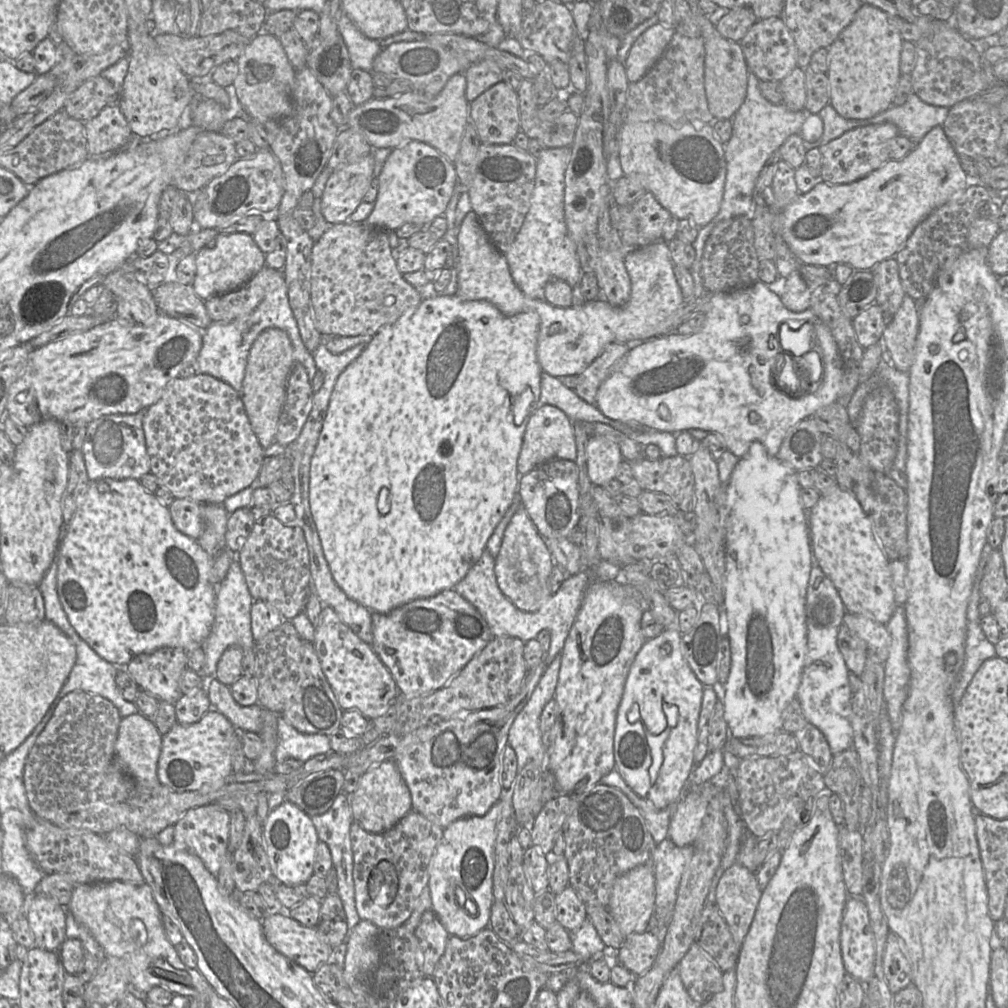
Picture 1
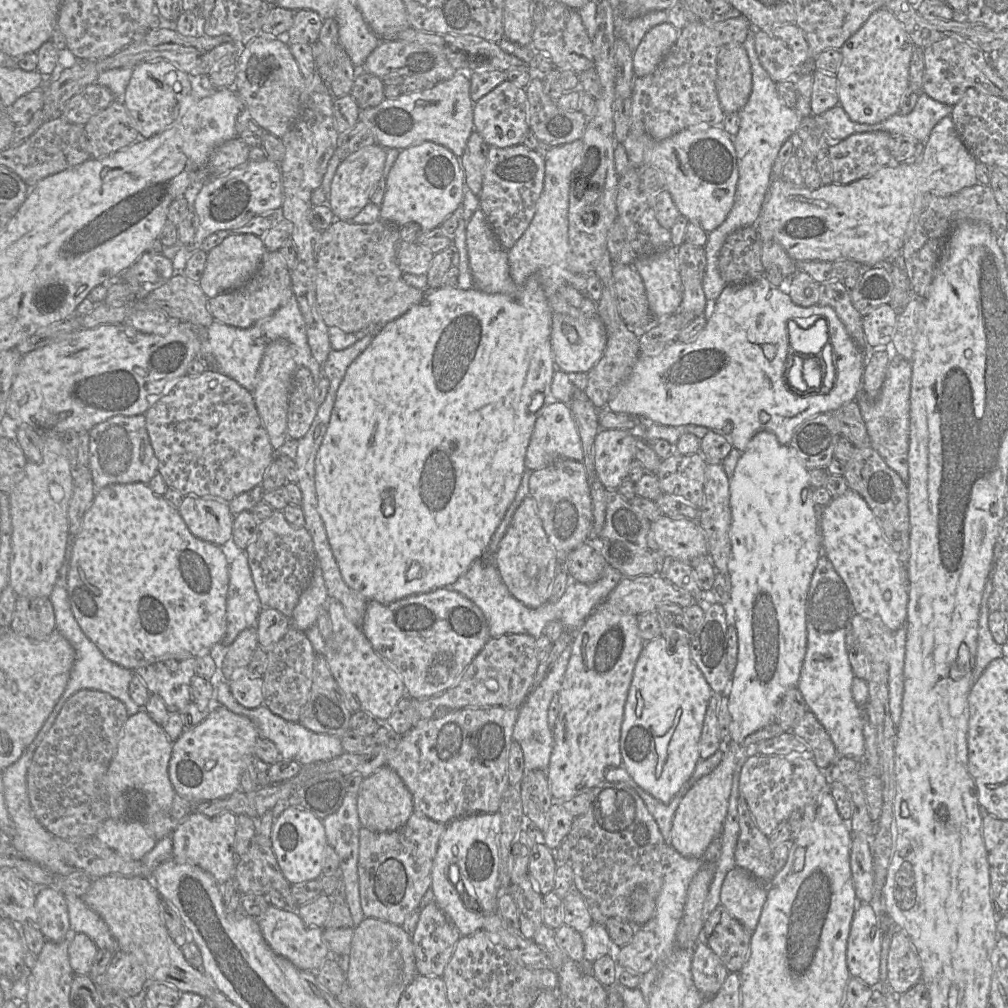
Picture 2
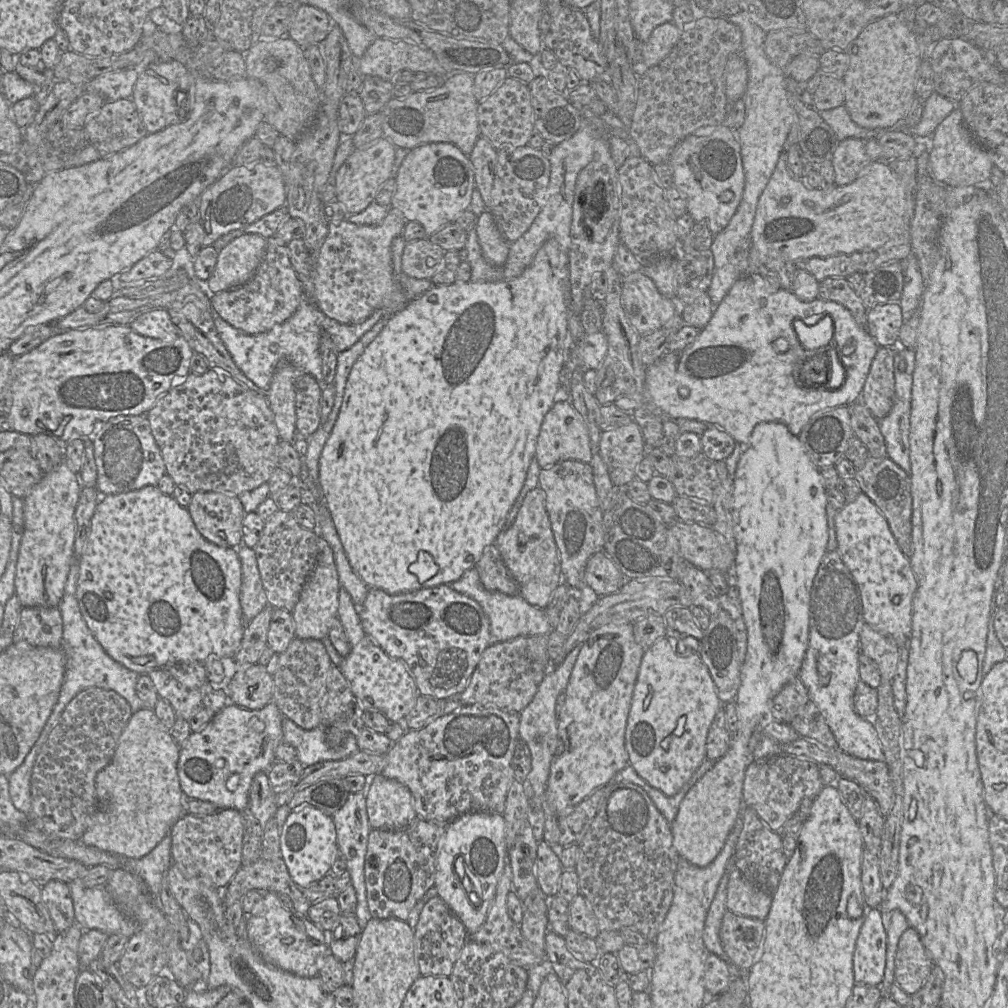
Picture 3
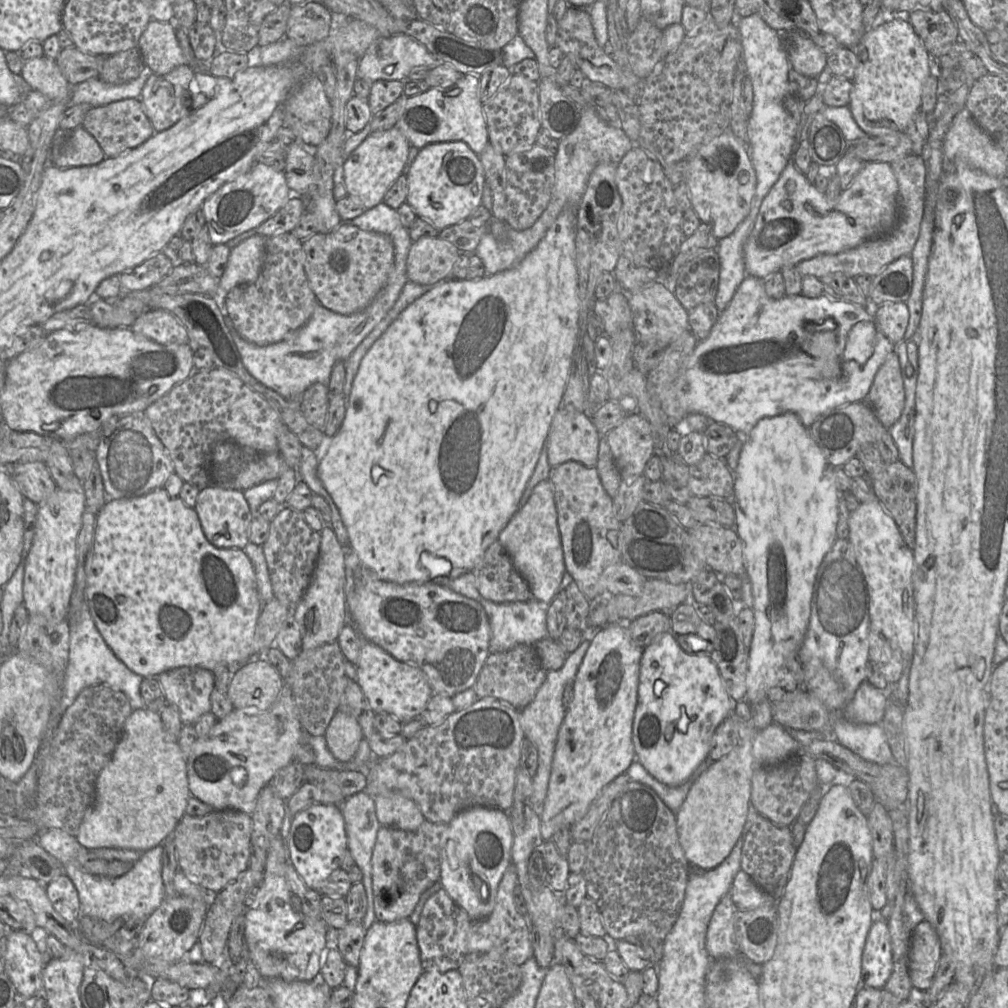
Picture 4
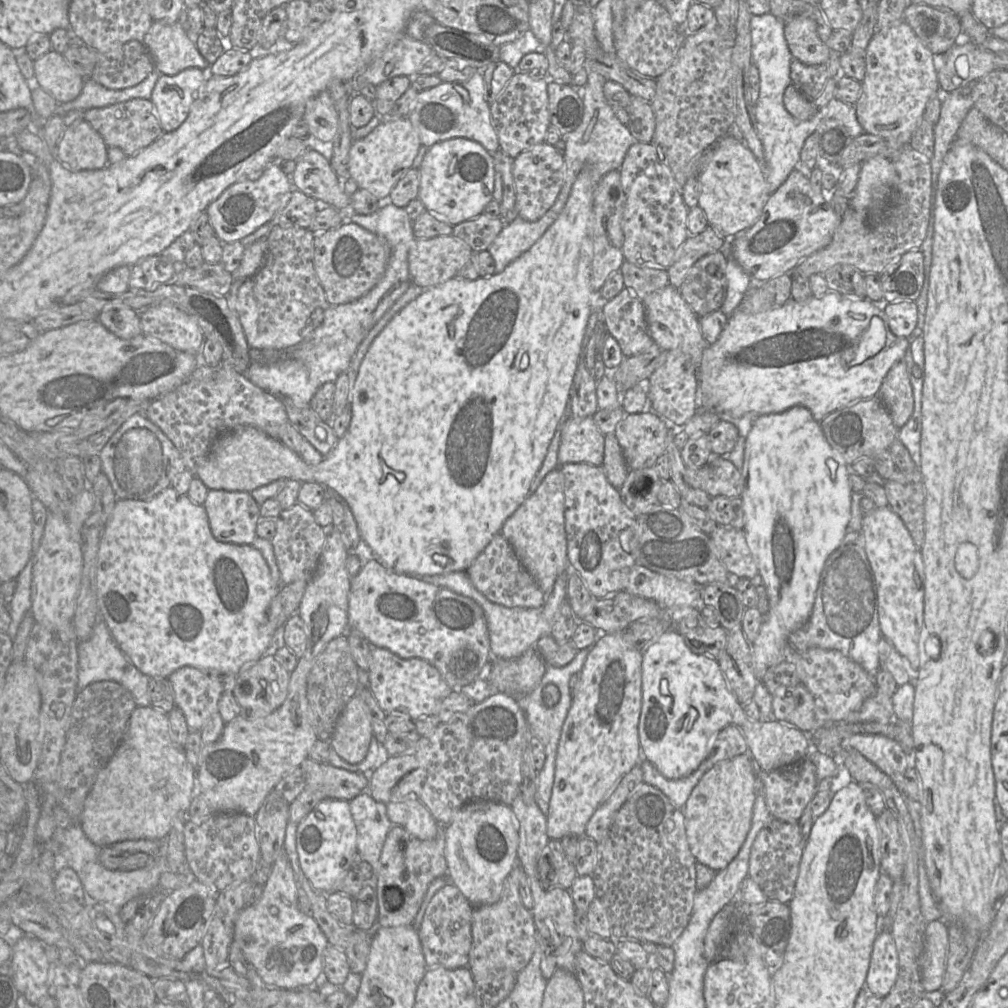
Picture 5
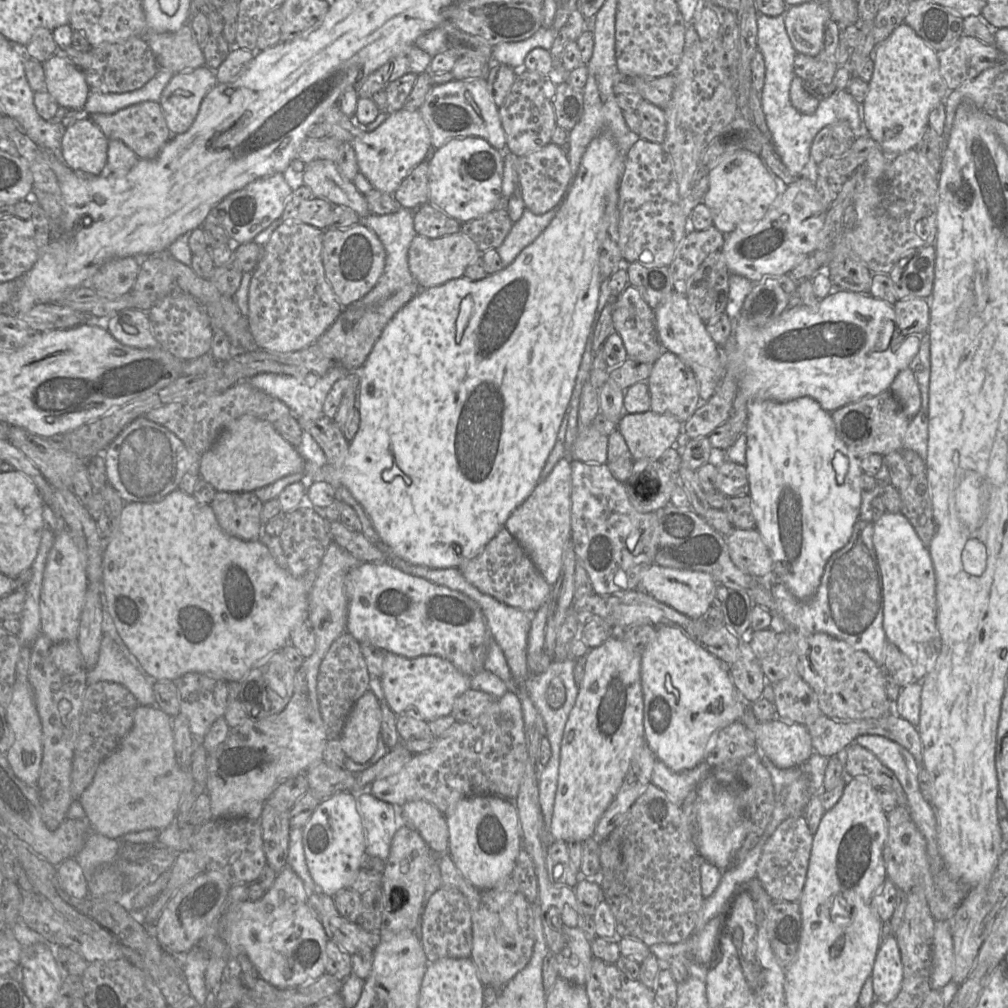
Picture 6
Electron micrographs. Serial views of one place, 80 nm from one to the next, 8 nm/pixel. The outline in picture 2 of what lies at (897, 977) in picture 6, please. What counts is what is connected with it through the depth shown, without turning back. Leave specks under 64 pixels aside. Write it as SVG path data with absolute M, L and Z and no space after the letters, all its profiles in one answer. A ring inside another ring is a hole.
M858 902L847 940L846 962L851 977L876 988L880 982L880 954L883 931L874 908Z

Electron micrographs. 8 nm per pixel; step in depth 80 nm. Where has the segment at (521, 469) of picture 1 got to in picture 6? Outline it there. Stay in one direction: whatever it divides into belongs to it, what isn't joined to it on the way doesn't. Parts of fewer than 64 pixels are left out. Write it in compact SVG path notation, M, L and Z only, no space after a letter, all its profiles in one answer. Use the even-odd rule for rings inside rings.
M590 425L578 432L577 438L567 456L571 460L605 464L607 454L608 435L602 434L594 425Z

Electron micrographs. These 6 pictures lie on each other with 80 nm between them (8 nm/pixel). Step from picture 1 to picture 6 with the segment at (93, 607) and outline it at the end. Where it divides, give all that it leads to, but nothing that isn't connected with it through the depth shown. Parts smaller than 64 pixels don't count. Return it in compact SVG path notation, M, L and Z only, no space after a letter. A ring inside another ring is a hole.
M180 489L172 491L157 502L125 504L119 526L104 550L103 588L107 609L120 637L139 661L142 671L152 680L176 681L186 673L197 672L226 682L239 682L270 652L281 652L290 644L291 632L297 625L308 623L309 591L306 591L303 579L292 576L287 569L280 567L259 540L244 541L227 535L220 528L210 505L200 503Z

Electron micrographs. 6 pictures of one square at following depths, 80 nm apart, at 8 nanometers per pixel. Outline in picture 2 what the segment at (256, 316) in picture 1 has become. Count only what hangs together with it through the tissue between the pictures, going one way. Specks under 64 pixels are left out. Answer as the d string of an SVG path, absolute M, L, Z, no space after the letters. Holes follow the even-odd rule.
M292 293L283 304L271 316L264 318L249 328L237 328L214 320L207 327L210 354L214 360L214 366L207 366L207 369L217 371L253 392L257 383L257 373L267 346L276 340L285 340L294 347L297 355L297 367L308 369L315 382L318 383L322 368L312 356L306 333L306 326L301 314L298 302Z

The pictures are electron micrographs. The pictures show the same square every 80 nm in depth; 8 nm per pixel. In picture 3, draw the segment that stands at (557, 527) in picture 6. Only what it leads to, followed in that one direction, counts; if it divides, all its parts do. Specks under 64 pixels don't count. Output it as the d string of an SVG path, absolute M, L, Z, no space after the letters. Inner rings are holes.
M537 486L526 495L514 522L506 530L501 531L495 544L507 570L519 585L519 595L532 606L545 609L554 590L563 582L563 576L559 551L546 510L546 494L541 487Z

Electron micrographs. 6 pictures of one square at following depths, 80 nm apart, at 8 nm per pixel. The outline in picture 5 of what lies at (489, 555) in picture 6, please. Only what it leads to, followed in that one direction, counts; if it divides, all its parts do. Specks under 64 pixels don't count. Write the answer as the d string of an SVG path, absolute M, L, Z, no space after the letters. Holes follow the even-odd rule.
M501 533L492 539L466 572L476 589L494 603L522 608L543 608L545 604L546 594Z

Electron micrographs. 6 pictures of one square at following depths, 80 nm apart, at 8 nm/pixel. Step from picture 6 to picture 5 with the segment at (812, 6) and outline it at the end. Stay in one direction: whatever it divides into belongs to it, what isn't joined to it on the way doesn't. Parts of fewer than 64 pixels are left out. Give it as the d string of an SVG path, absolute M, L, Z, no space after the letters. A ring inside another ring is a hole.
M796 15L785 21L784 34L793 56L806 65L827 63L831 50L820 39L817 24L806 15Z

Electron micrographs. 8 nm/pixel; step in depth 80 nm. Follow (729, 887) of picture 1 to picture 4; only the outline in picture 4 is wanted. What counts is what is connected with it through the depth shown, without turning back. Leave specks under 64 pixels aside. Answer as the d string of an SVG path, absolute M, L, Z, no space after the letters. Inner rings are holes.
M740 870L733 879L731 899L738 910L754 910L776 904L777 900L762 890L744 871Z

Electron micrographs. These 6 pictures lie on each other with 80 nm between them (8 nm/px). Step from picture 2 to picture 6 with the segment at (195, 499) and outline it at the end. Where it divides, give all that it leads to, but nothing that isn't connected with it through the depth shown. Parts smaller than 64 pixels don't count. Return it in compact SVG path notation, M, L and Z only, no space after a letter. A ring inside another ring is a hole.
M217 491L209 505L227 535L244 541L259 540L264 503L254 492Z

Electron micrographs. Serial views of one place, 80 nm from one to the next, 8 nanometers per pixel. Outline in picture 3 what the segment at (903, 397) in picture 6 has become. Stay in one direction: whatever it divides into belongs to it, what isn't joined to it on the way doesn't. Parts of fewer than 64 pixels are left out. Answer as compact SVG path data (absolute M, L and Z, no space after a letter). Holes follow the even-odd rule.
M879 347L862 390L860 401L876 420L888 415L894 403L894 358L891 347Z

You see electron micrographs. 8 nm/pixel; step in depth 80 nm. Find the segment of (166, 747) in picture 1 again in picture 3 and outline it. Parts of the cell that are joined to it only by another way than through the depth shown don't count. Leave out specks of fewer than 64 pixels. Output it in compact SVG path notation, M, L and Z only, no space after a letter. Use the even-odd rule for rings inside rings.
M232 702L214 714L211 721L199 732L192 732L180 746L177 772L186 799L199 799L214 803L220 809L236 809L240 812L248 807L249 790L253 777L258 772L267 772L275 759L275 750L283 742L281 714L275 703L270 702L260 710L248 710Z

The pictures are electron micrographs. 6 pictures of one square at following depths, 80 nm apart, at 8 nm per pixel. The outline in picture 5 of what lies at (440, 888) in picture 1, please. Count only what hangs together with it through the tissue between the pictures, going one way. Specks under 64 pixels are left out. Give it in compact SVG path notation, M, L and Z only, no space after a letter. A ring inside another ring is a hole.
M472 801L462 806L444 826L447 879L473 907L496 903L503 884L518 863L518 823L511 806L493 801Z

